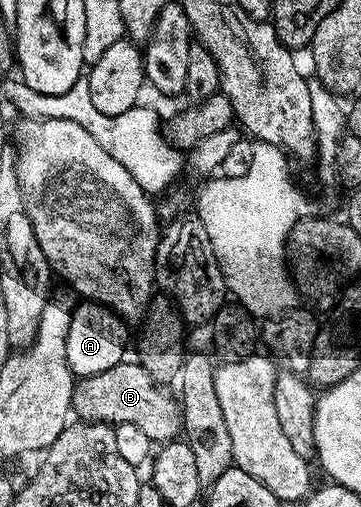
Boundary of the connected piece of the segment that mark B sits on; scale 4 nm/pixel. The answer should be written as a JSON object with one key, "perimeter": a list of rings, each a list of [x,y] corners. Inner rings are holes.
{"perimeter":[[[123,361],[77,382],[72,390],[72,411],[81,422],[136,424],[151,442],[173,442],[183,430],[183,412],[177,398],[167,391],[155,384],[139,363]]]}

